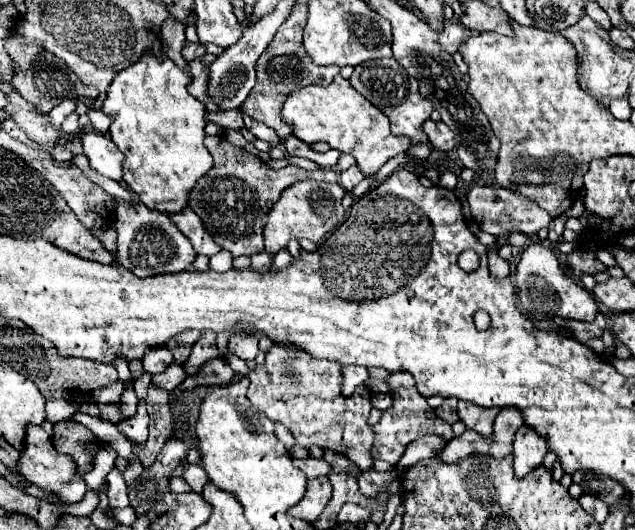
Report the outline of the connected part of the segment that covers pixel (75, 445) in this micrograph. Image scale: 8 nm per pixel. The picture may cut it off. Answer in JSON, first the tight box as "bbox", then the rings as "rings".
{"bbox":[52,421,104,475],"rings":[[[76,421],[54,423],[52,445],[62,455],[72,457],[72,461],[76,463],[76,471],[80,475],[86,475],[88,471],[94,469],[94,459],[90,457],[90,453],[98,455],[98,451],[104,447],[104,443],[96,435],[92,435],[88,427]]]}

